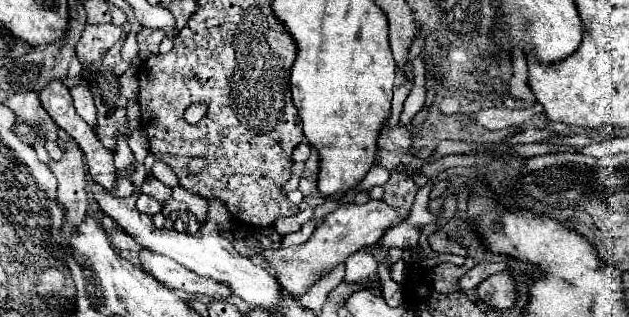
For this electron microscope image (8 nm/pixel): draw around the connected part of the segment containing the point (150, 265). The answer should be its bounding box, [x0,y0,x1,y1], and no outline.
[140,250,230,298]

